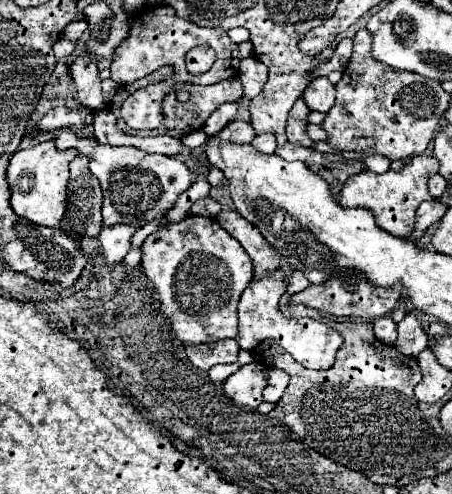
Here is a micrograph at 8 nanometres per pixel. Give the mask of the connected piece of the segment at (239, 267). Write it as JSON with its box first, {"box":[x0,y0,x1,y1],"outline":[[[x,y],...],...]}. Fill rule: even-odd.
{"box":[143,215,253,343],"outline":[[[187,215],[179,223],[161,227],[157,233],[149,235],[143,243],[143,267],[145,275],[155,283],[159,293],[161,309],[171,319],[171,327],[181,343],[213,343],[219,339],[235,337],[238,333],[237,307],[239,295],[245,291],[253,275],[253,263],[243,251],[239,241],[235,241],[217,221],[209,217]]]}

